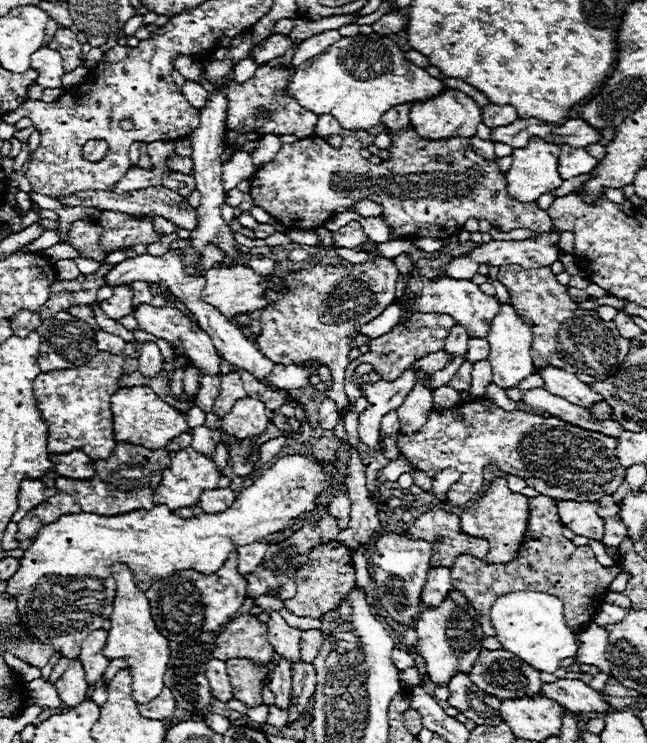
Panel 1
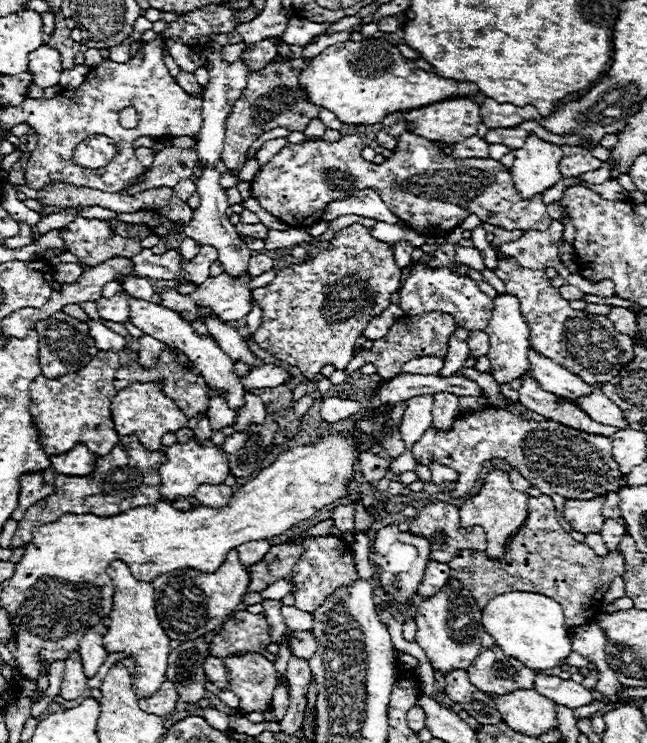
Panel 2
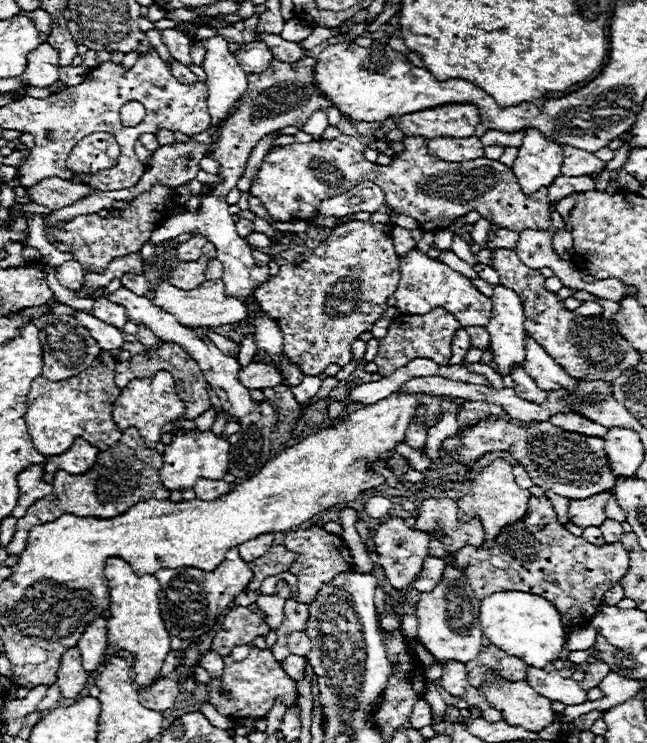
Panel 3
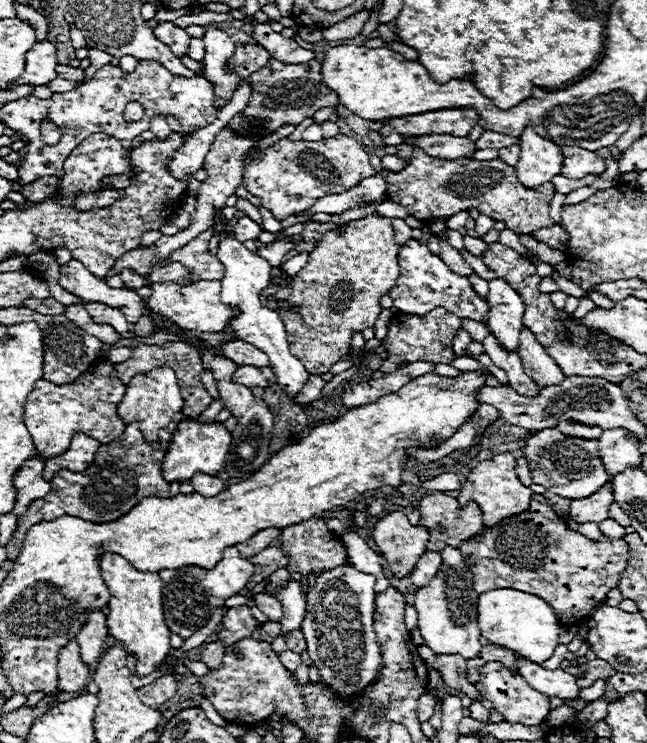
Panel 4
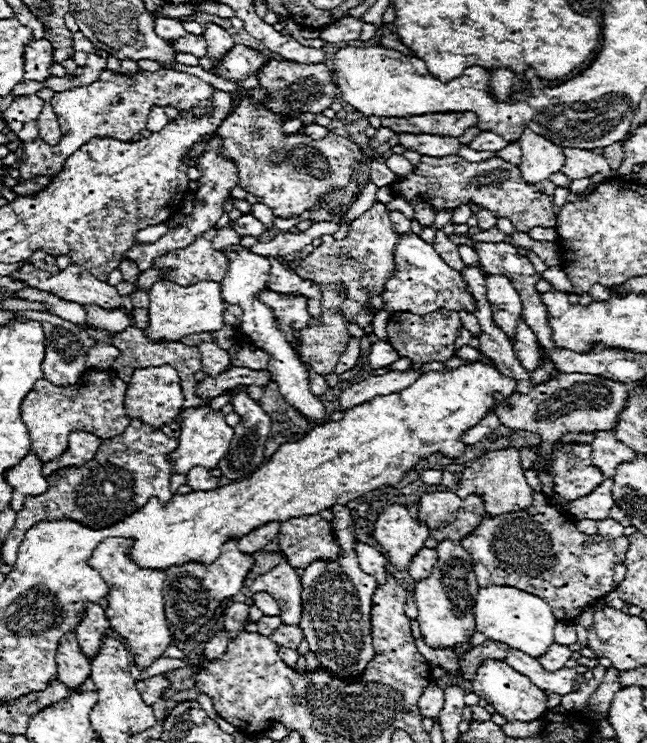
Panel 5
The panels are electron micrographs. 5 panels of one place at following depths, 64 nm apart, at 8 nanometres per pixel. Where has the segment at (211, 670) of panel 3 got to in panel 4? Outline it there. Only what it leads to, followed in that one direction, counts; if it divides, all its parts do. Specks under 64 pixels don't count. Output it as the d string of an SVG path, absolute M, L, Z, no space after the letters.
M210 642L204 650L202 650L202 660L210 670L218 670L222 668L222 656L224 656L224 646L220 642Z

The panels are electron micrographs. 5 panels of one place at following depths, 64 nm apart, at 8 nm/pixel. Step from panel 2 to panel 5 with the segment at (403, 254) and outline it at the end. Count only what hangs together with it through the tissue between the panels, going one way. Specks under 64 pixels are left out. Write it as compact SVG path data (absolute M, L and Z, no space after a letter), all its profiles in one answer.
M392 212L392 214L390 214L390 220L392 220L392 224L394 224L396 234L406 234L406 232L410 232L410 220L408 220L402 212Z

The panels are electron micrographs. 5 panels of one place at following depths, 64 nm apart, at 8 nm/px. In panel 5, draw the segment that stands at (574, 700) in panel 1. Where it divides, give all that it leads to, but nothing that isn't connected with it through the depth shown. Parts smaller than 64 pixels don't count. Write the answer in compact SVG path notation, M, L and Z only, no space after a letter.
M508 648L506 662L516 672L522 672L536 688L542 688L542 692L564 696L576 690L574 678L578 672L574 668L560 668L556 672L548 672L540 666L538 660L534 660L532 656L526 656L524 652L518 652L516 648Z

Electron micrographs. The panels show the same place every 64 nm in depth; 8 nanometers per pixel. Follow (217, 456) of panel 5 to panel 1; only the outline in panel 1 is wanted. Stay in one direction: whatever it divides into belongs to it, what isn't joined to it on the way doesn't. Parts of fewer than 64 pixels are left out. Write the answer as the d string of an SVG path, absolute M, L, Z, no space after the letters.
M192 446L182 448L178 452L170 452L172 462L166 472L162 472L162 484L154 492L154 504L164 504L168 506L170 512L176 512L178 508L192 508L204 490L214 490L218 488L220 474L214 466L212 460L208 460L204 454L196 452Z

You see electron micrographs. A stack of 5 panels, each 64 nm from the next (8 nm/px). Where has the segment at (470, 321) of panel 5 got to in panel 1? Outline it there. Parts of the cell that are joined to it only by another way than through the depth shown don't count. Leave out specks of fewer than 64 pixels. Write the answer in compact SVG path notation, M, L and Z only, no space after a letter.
M470 338L468 340L468 352L466 352L466 360L468 362L480 362L480 360L486 360L488 358L488 340L486 338Z

